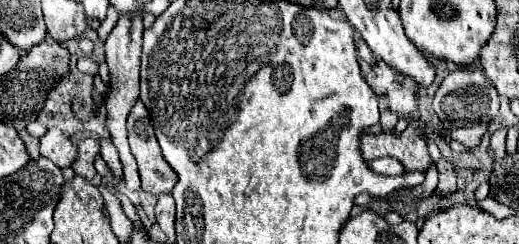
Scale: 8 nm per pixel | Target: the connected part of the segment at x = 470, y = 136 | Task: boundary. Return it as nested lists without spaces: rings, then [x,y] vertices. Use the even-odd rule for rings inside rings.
[[[477,124],[475,126],[465,126],[463,128],[459,128],[459,130],[445,130],[441,128],[442,136],[450,135],[453,140],[457,140],[457,142],[461,142],[461,144],[465,144],[467,148],[475,148],[475,146],[479,146],[481,144],[481,138],[483,138],[483,134],[488,131],[489,124]]]

